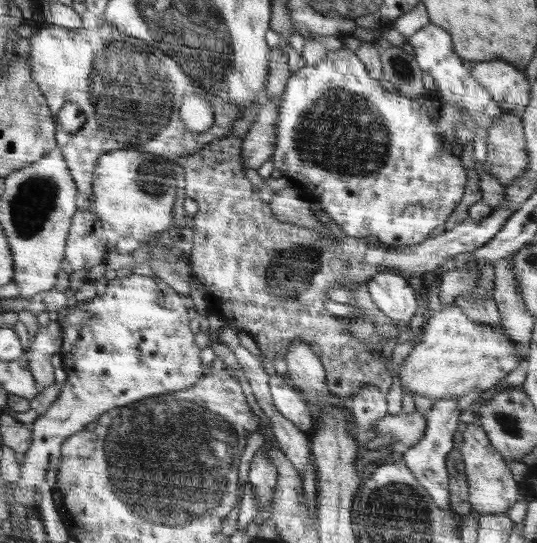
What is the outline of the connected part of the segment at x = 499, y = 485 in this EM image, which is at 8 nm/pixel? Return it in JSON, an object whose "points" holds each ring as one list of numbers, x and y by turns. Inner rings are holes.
{"points":[[478,422,469,423,462,433,464,472,468,485,468,496,472,509,480,515,501,515,517,502,517,482,513,480,502,454,490,442,487,430]]}

